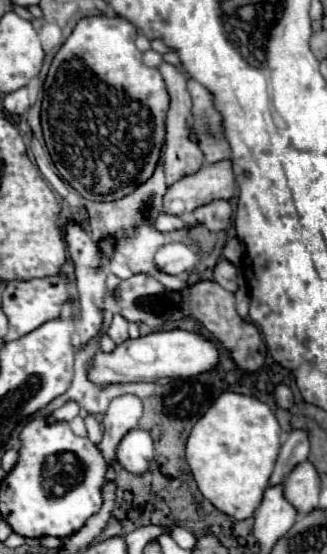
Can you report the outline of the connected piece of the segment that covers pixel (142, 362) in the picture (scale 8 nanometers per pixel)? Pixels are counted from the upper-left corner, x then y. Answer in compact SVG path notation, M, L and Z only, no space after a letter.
M172 329L172 331L158 331L146 337L128 339L126 343L118 345L112 353L98 353L92 361L90 381L104 387L110 383L160 383L164 379L178 379L178 377L196 377L200 373L216 369L220 361L220 351L216 343L206 339L200 333Z

